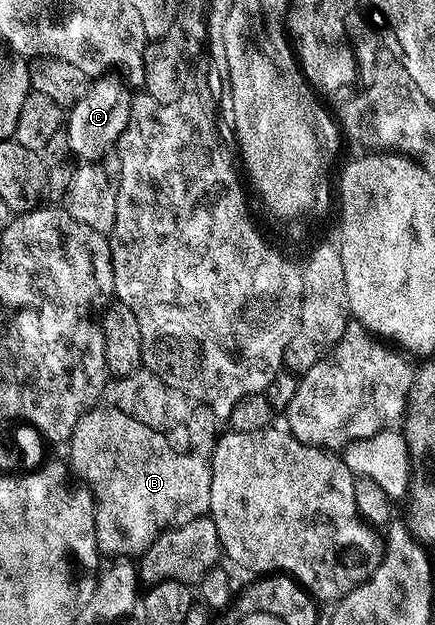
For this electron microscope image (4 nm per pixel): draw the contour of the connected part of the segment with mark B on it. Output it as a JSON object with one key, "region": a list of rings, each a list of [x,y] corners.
{"region":[[[146,369],[134,371],[131,375],[125,375],[108,382],[103,389],[103,394],[99,396],[99,400],[79,418],[69,440],[69,448],[71,447],[70,474],[74,478],[76,475],[83,482],[80,484],[90,491],[91,496],[95,499],[95,544],[99,547],[100,556],[138,557],[149,549],[149,545],[153,545],[153,541],[162,531],[168,531],[171,527],[180,527],[194,519],[202,519],[210,512],[211,454],[215,448],[217,438],[215,426],[217,426],[217,420],[208,408],[201,403],[195,402],[194,399],[190,399],[185,393],[165,385],[165,381],[161,381]]]}

